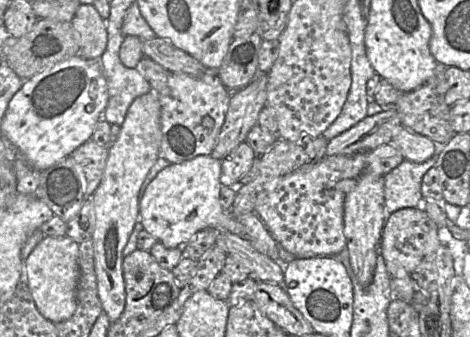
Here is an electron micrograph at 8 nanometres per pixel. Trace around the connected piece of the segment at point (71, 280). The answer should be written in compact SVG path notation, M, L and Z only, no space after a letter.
M44 236L24 262L27 284L39 312L49 321L68 320L77 308L79 243L68 237Z

